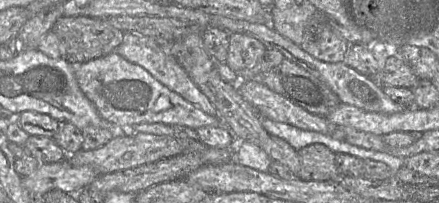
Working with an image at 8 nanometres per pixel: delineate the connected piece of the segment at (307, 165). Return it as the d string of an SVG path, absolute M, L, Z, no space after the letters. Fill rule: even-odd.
M311 144L298 151L301 169L298 178L305 181L328 181L340 177L336 153L323 144Z

